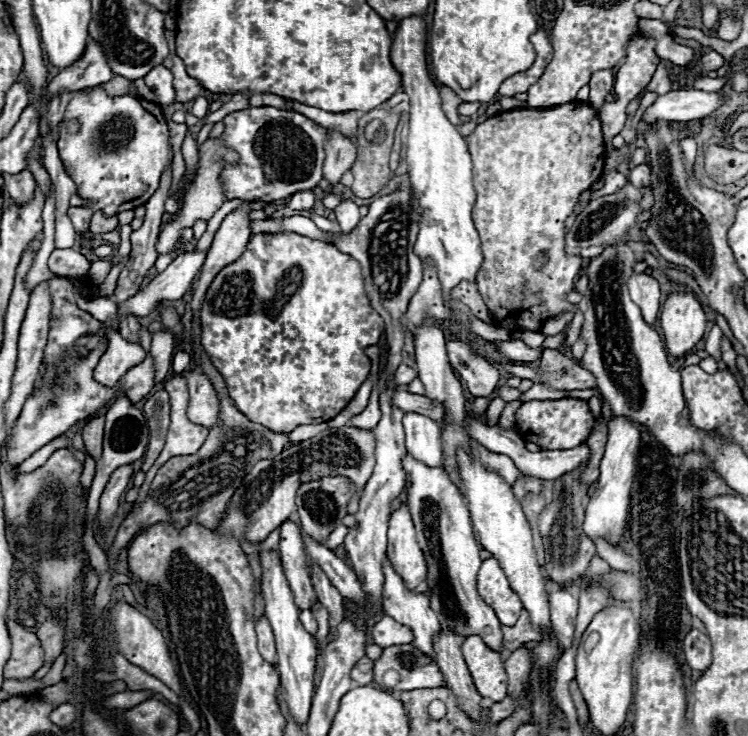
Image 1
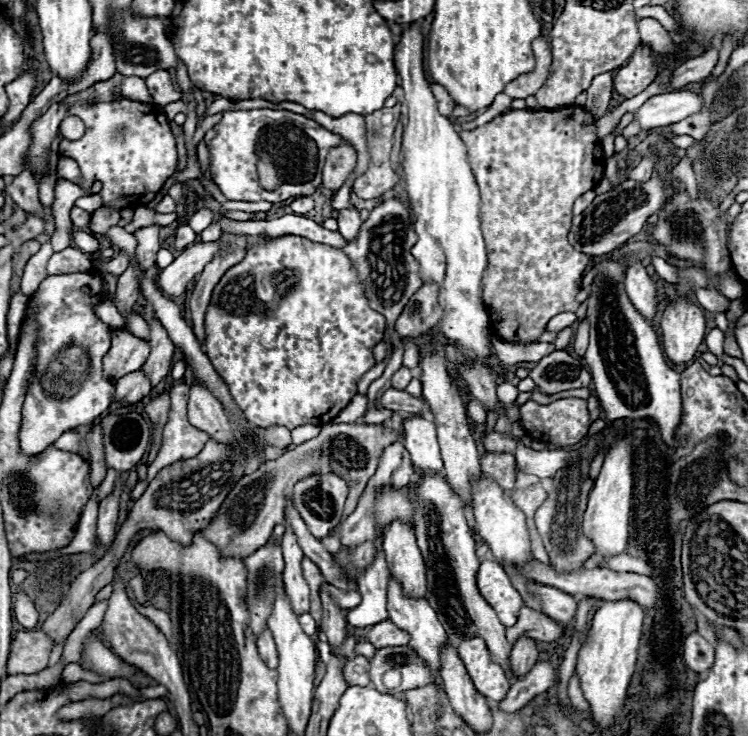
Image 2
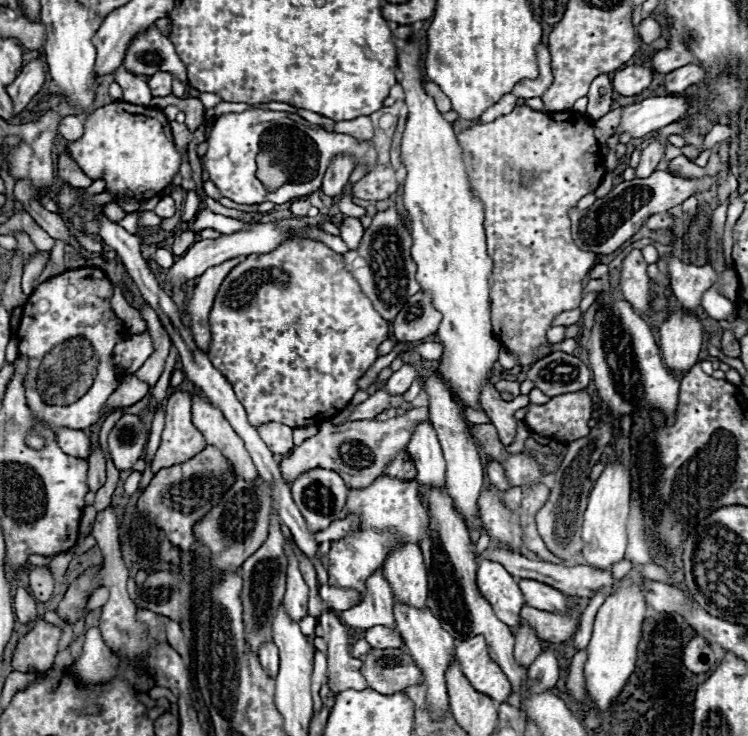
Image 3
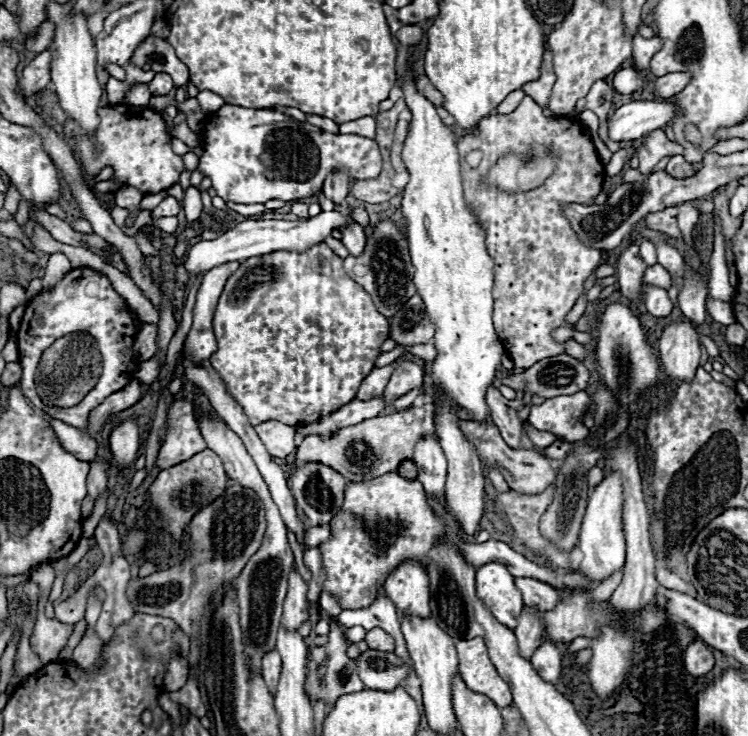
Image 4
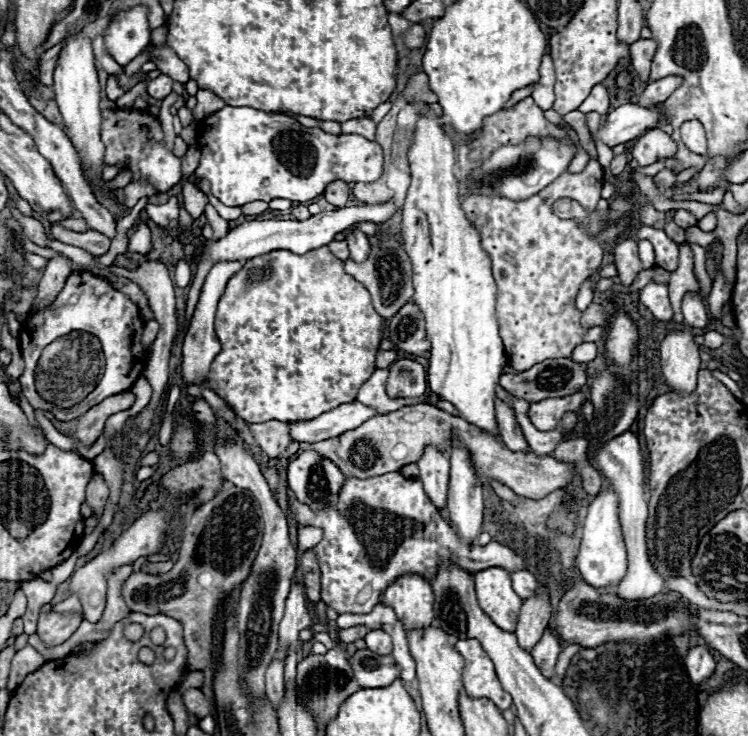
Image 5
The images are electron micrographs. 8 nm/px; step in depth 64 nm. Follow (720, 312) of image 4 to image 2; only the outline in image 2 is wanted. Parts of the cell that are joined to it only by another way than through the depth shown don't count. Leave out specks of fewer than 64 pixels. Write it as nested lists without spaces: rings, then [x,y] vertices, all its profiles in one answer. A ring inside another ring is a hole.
[[[698,288],[698,290],[696,290],[696,300],[698,300],[698,304],[700,304],[704,310],[714,312],[714,314],[726,312],[726,308],[728,308],[728,300],[726,300],[722,294],[718,294],[716,290]]]

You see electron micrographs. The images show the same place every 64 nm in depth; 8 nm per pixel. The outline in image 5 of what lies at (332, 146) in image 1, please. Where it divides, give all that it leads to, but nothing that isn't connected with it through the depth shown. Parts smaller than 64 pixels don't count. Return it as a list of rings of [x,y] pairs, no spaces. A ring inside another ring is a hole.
[[[334,180],[334,182],[330,182],[330,184],[326,186],[326,190],[324,190],[324,198],[326,198],[330,204],[334,204],[336,208],[346,206],[348,196],[350,196],[350,186],[348,186],[344,180]]]

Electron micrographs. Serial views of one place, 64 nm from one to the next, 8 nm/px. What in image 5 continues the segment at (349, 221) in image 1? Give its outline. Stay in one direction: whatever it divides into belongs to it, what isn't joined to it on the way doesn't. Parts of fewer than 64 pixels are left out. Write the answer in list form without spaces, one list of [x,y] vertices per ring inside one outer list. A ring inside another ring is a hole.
[[[352,228],[346,234],[346,242],[348,242],[348,248],[350,248],[350,258],[352,260],[356,260],[356,262],[366,260],[368,252],[370,252],[370,244],[368,244],[366,234],[360,228]]]

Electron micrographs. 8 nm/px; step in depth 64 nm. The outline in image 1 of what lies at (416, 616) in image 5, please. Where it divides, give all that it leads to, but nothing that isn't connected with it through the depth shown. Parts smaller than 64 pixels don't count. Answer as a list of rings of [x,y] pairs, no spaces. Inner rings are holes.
[[[402,504],[390,516],[388,560],[414,592],[426,592],[426,558],[416,540],[416,530],[408,506]]]

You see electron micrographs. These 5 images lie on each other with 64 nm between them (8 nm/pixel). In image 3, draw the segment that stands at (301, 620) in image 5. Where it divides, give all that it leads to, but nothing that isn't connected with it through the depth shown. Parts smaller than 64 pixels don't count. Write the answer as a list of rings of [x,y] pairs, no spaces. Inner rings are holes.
[[[286,540],[284,544],[286,556],[288,556],[288,570],[286,570],[286,594],[284,594],[284,608],[290,614],[292,620],[300,620],[308,612],[308,586],[302,580],[302,574],[298,570],[298,558],[296,558],[296,546]]]

